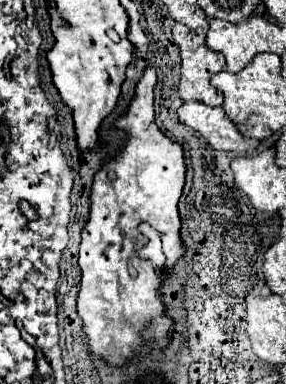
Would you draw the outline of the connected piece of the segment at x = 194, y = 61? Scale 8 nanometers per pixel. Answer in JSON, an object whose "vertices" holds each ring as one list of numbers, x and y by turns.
{"vertices":[[182,24,172,28,174,42,180,46,182,56,182,76,180,76,180,98,184,102,196,100,208,106,222,106,224,96,210,84,212,74,224,70,224,56,208,50,206,46,196,46,192,42,190,30]]}

